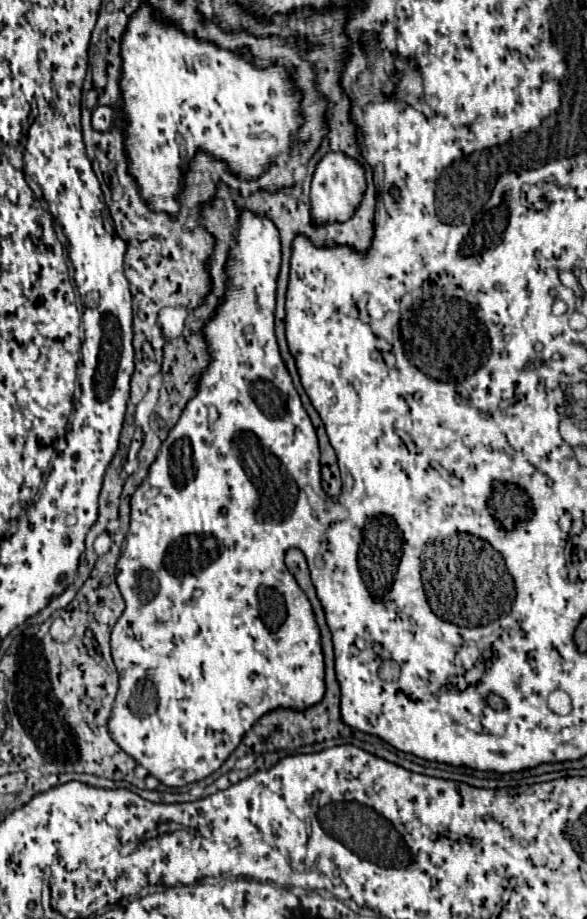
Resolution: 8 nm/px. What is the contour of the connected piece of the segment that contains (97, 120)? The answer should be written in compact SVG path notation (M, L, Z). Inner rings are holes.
M98 106L92 112L92 126L94 126L94 130L106 132L112 128L114 118L116 118L116 110L112 106Z

